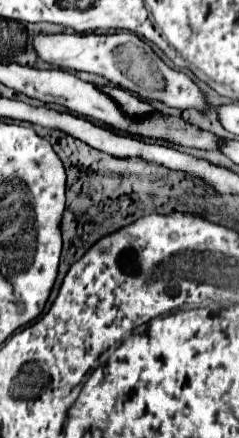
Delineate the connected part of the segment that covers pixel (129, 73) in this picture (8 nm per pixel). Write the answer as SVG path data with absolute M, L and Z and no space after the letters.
M122 31L110 35L36 35L34 49L52 67L94 73L122 89L128 89L130 93L136 93L140 99L160 101L180 111L196 109L200 113L208 113L208 101L204 91L186 73L168 67L138 35Z

